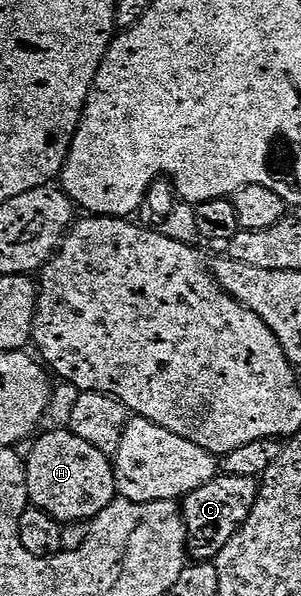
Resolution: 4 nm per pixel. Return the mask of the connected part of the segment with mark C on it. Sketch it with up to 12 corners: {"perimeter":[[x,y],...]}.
{"perimeter":[[218,473],[186,494],[187,550],[213,560],[247,520],[259,482]]}

